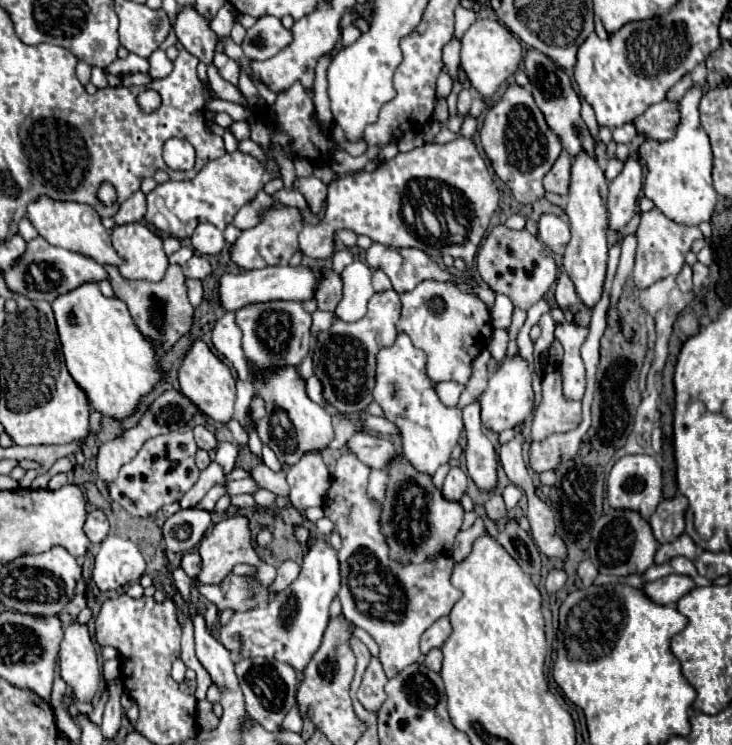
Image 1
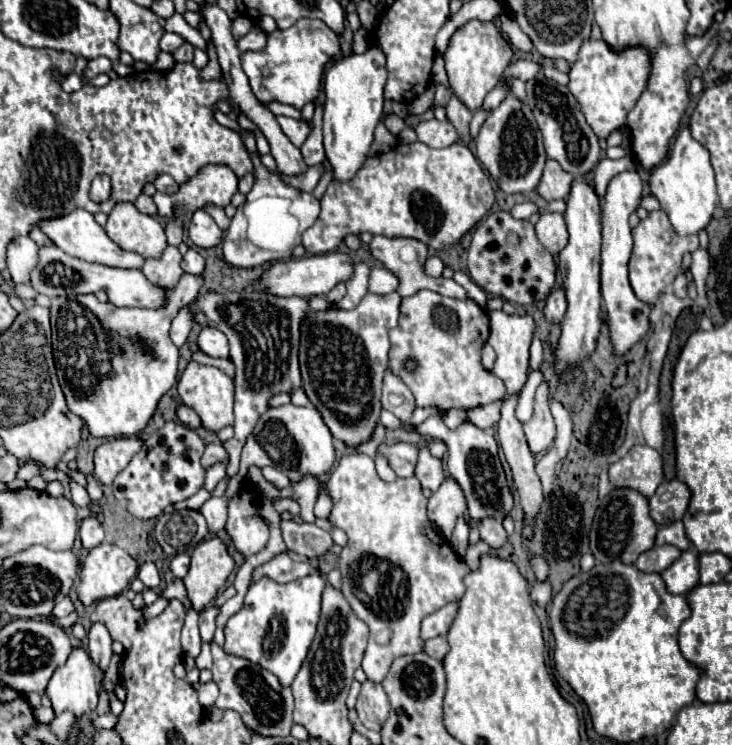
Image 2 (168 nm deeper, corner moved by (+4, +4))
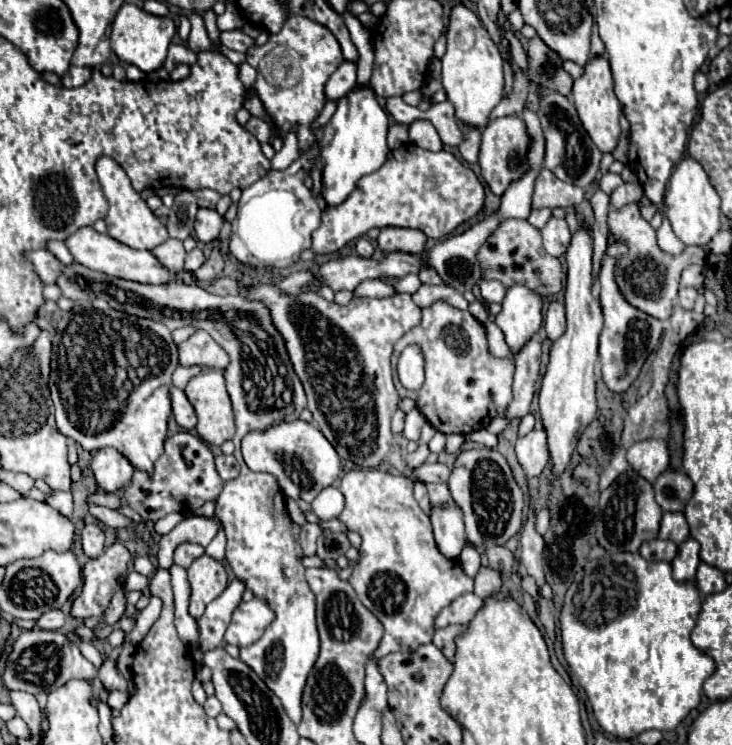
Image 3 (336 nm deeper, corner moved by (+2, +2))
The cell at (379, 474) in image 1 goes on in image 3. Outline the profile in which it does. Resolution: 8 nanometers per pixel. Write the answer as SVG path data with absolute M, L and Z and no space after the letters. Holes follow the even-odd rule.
M421 444L413 454L407 454L405 460L407 460L407 464L411 468L417 468L417 466L421 466L427 460L427 456L429 456L429 448L427 448L427 444Z

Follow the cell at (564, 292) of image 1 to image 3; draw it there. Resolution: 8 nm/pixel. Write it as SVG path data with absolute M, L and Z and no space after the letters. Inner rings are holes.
M551 302L545 316L545 330L551 342L555 342L565 332L565 306L559 302Z

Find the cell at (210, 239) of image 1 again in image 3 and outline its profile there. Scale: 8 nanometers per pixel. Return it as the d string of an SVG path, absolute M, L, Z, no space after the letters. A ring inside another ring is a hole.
M199 208L197 220L195 220L195 234L201 242L213 242L219 236L223 218L217 214L217 210L211 208Z

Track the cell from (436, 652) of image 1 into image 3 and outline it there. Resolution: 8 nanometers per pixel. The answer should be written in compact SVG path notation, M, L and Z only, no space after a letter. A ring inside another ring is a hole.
M465 624L437 628L435 636L433 636L433 644L453 662L453 658L455 658L455 638L459 638L461 634L465 634L465 630L467 630Z

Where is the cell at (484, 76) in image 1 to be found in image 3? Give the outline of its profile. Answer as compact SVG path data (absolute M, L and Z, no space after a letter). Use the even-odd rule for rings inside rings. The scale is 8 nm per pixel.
M461 2L453 4L449 12L449 26L447 26L447 52L441 58L443 62L443 88L447 92L447 100L455 108L455 118L459 124L469 128L485 128L489 124L491 110L503 98L503 60L499 58L499 50L491 42L485 26L481 24L479 16L471 12Z

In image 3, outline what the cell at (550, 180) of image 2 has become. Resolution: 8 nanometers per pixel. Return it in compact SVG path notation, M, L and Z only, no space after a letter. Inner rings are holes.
M543 168L535 180L533 208L573 208L585 200L583 188L567 182L559 182L551 170Z

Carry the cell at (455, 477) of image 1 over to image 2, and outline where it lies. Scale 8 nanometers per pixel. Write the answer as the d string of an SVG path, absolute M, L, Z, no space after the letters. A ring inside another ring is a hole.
M451 476L445 478L445 482L439 486L439 490L429 498L429 520L437 534L441 534L445 540L451 538L455 520L467 512L467 502L461 486Z

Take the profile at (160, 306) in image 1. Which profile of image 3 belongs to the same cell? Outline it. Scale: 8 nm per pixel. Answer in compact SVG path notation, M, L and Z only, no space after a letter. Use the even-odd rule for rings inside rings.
M169 238L167 242L155 246L151 252L159 258L159 262L163 262L163 266L167 266L167 270L183 270L185 248L181 240Z

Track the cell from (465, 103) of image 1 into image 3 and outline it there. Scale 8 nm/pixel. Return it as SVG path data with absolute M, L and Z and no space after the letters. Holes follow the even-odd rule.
M463 130L463 134L467 134L467 142L463 142L463 146L459 146L459 152L461 152L461 156L463 156L465 162L477 164L477 154L479 154L479 130Z

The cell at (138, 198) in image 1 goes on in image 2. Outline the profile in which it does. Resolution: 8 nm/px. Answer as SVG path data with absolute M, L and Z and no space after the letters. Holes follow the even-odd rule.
M139 194L139 196L137 196L137 200L135 200L133 204L135 204L135 208L137 208L139 212L143 212L143 214L155 216L155 212L157 212L157 208L155 208L153 200L151 200L147 194Z

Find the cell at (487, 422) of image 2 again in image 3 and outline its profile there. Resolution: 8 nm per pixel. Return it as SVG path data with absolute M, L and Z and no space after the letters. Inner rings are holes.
M513 284L507 288L501 302L501 312L495 316L495 324L503 330L513 352L541 328L541 308L543 298L525 284Z

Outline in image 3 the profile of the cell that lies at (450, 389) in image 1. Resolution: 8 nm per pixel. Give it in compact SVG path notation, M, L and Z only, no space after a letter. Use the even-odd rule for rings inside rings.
M417 408L411 410L411 412L407 412L407 418L405 418L405 430L403 430L405 438L417 442L419 436L421 436L421 428L423 428L425 422L427 422L427 420L423 418L423 414L421 414Z

